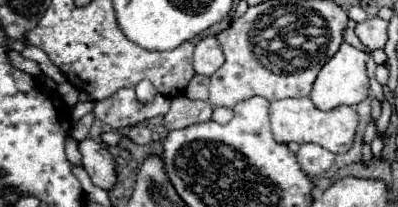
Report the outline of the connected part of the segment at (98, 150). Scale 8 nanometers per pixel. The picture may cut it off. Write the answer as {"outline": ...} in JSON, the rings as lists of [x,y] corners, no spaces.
{"outline":[[[86,137],[84,141],[78,141],[78,151],[92,183],[102,189],[110,189],[116,183],[116,165],[108,149],[102,147],[102,143],[96,143]]]}

